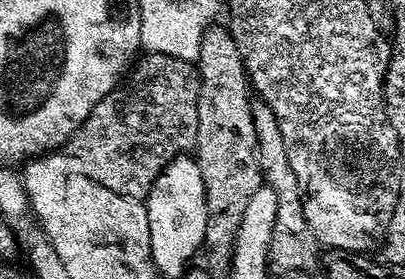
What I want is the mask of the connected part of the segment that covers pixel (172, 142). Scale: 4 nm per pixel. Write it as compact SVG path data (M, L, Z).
M147 53L142 57L124 81L92 108L88 120L68 143L69 157L81 174L120 196L139 200L149 195L154 181L173 158L193 151L200 96L198 67L194 62L163 54Z

